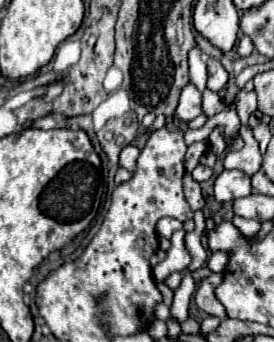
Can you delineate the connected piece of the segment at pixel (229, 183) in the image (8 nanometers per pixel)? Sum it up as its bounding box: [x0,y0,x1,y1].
[214,170,252,204]

